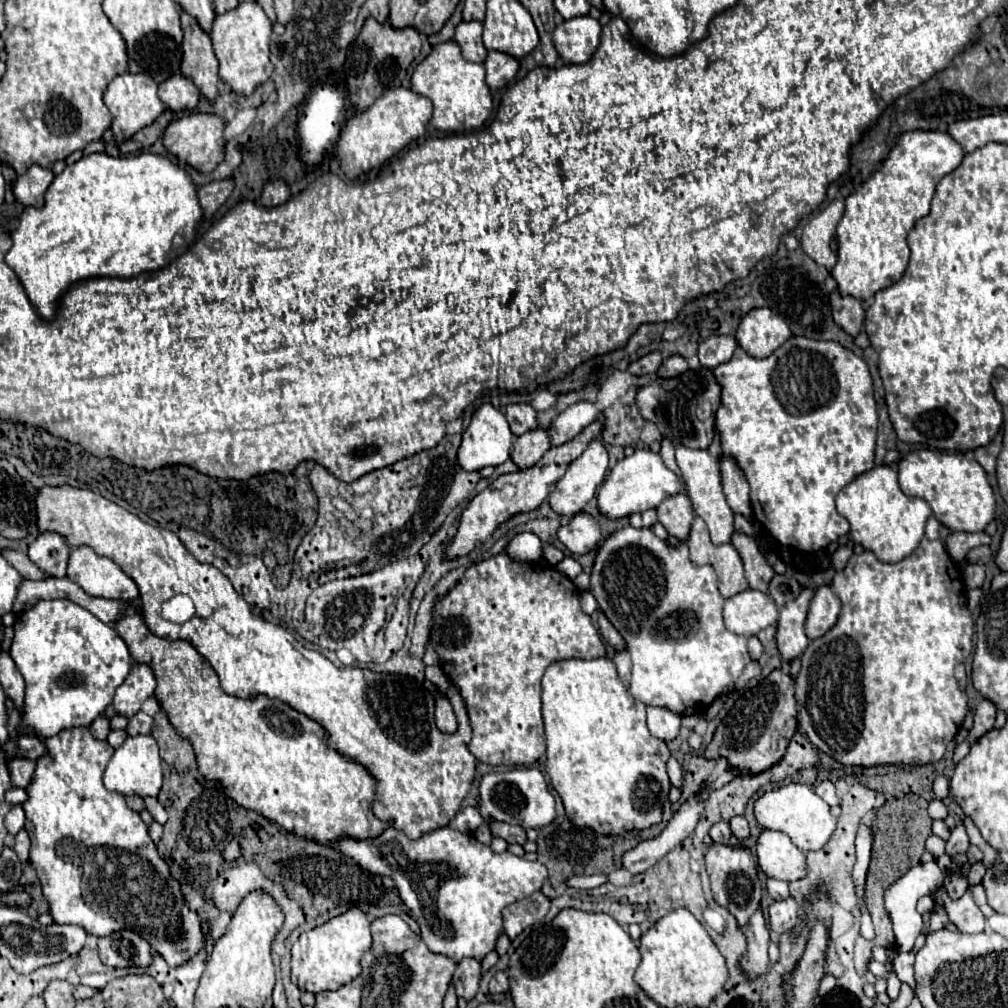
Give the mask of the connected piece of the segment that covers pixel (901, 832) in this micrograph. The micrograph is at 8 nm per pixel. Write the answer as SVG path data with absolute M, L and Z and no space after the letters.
M916 794L900 796L892 802L886 802L880 810L876 810L876 820L872 822L872 836L874 836L872 862L870 862L870 870L868 870L868 878L866 878L866 908L872 916L876 936L872 940L864 940L864 938L856 940L854 962L856 962L858 974L864 974L866 964L872 960L874 946L892 948L896 942L890 916L884 910L880 896L892 882L896 882L900 878L900 874L906 874L914 864L920 864L920 858L924 854L924 840L932 834L930 826L932 826L932 818L928 816L928 802Z

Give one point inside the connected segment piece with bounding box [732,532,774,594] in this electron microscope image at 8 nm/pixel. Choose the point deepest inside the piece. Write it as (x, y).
(758, 573)

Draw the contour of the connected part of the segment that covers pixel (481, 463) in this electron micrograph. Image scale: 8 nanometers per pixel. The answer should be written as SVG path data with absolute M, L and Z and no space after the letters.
M482 404L474 416L470 426L462 434L462 444L458 448L458 462L464 470L482 470L486 466L500 466L510 458L514 434L510 432L510 426L506 422L506 416L496 410L492 404Z

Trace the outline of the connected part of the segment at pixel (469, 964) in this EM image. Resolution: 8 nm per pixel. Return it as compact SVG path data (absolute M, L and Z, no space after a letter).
M464 958L456 972L454 972L454 988L456 988L456 994L458 998L464 998L464 1000L472 1000L478 992L478 982L480 982L480 962L474 960L474 958Z

